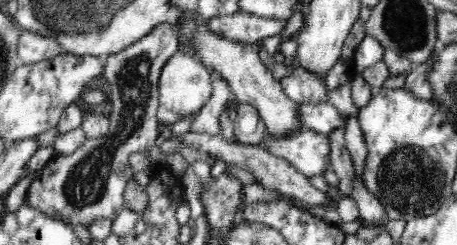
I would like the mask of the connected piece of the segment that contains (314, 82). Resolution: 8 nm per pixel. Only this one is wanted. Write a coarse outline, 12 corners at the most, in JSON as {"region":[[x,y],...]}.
{"region":[[302,66],[279,82],[297,104],[327,101],[322,76]]}

